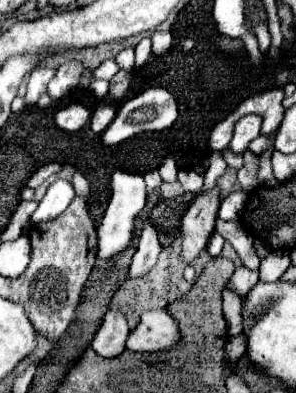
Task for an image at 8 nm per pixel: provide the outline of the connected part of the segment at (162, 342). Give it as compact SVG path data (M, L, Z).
M157 309L141 315L139 325L129 335L127 349L141 353L157 353L175 349L179 341L181 341L179 323L167 309Z

